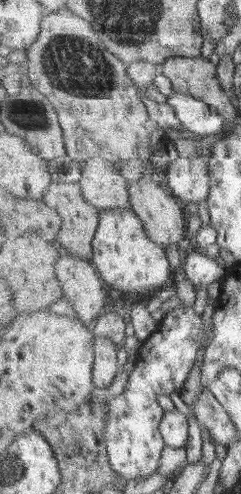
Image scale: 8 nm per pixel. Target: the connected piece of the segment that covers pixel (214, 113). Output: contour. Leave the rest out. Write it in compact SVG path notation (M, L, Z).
M173 92L168 103L184 123L185 129L200 137L216 135L224 130L225 117L205 101L196 99L192 95Z

